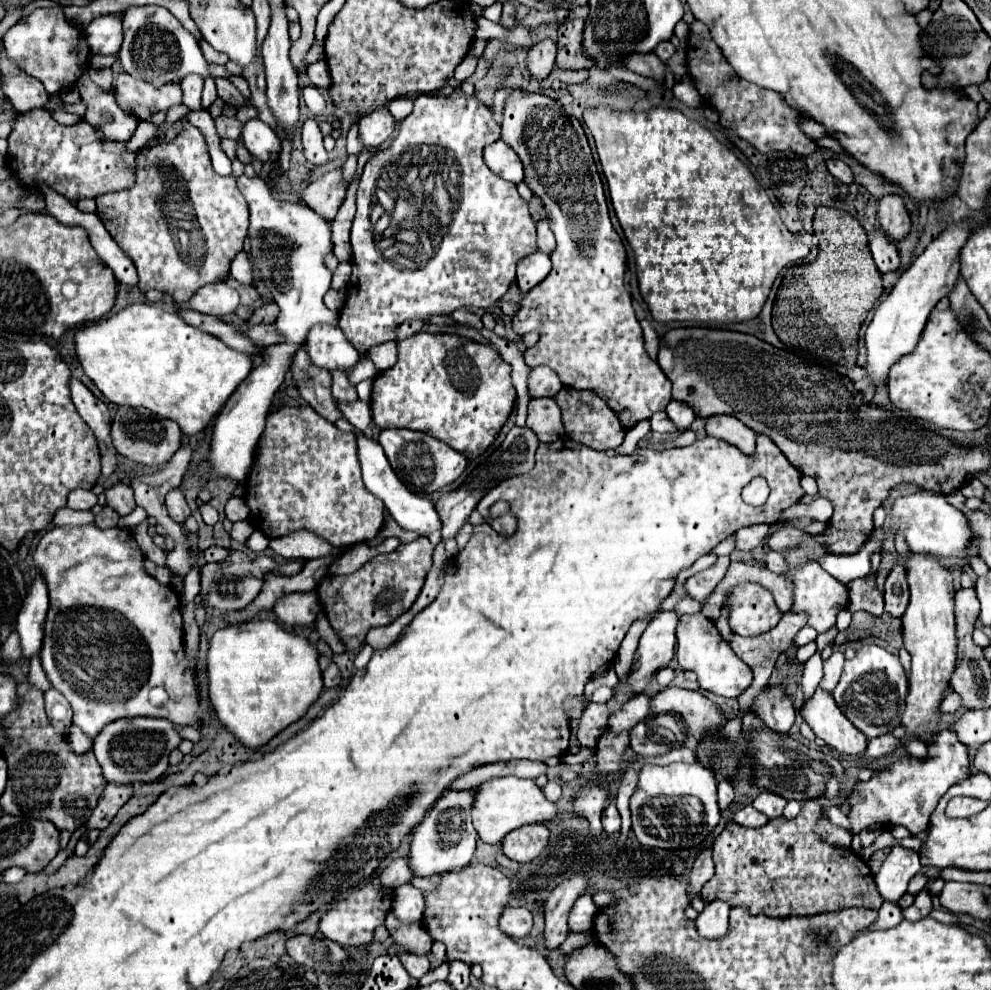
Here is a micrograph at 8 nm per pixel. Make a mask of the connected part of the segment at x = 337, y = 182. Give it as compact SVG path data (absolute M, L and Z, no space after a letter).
M342 167L326 171L322 177L312 181L300 195L300 199L306 201L308 207L316 209L322 217L328 217L330 221L336 217L340 205L346 199L348 187L352 185L352 181L344 181L342 171Z

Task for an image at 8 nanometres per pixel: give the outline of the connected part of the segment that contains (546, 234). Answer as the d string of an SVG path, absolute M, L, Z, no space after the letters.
M538 221L538 249L546 255L552 255L552 251L556 249L556 241L554 241L554 233L548 227L548 221Z

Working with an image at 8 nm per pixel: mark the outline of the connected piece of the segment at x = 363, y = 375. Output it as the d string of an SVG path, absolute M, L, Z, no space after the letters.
M362 357L362 359L352 367L352 371L348 371L348 383L350 383L352 387L356 387L360 381L372 377L372 375L374 375L374 369L376 369L374 363L372 363L368 357Z

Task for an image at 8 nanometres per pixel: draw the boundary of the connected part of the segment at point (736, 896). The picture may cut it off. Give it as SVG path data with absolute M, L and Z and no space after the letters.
M806 801L802 803L802 811L794 817L794 819L786 819L786 817L778 817L778 819L772 819L768 821L764 827L744 827L740 823L728 823L724 827L724 831L716 837L714 845L712 845L712 859L714 859L714 877L704 885L704 901L706 903L712 903L712 901L724 901L728 903L730 907L738 907L738 905L744 905L748 907L748 911L752 915L768 915L768 917L806 917L806 915L818 915L818 913L828 913L828 911L838 911L838 909L846 909L846 907L866 907L866 909L880 909L882 905L882 897L874 885L874 877L872 877L872 871L870 867L864 863L862 857L858 857L852 849L848 847L838 847L838 845L830 845L826 843L824 839L820 839L814 829L816 829L816 823L820 821L822 817L822 805L818 801Z

